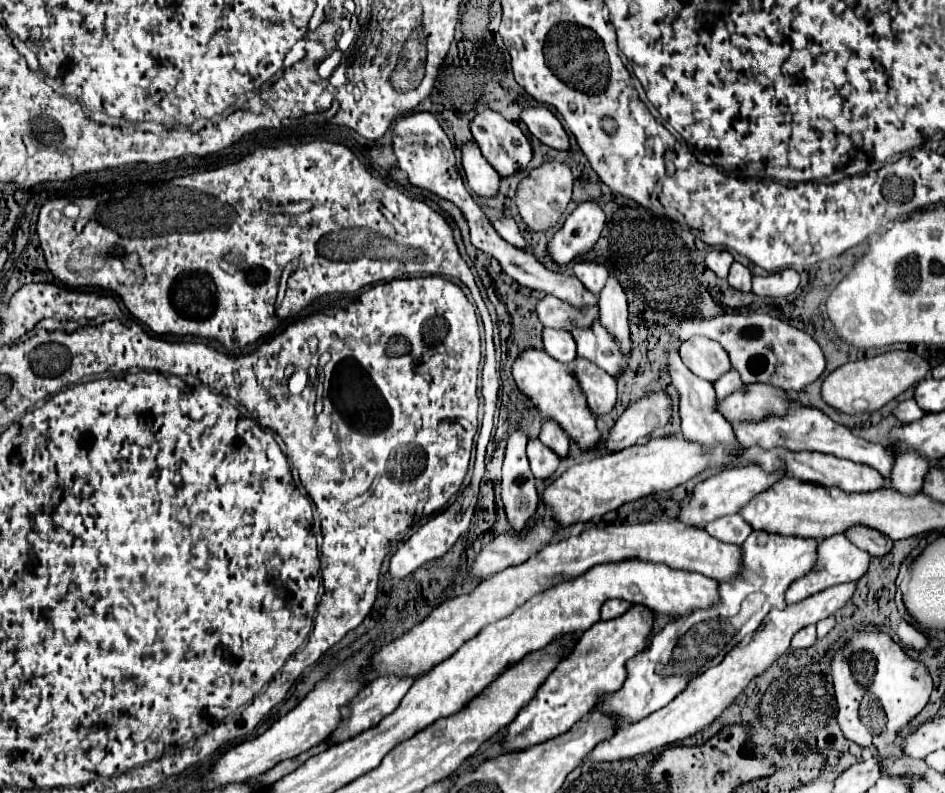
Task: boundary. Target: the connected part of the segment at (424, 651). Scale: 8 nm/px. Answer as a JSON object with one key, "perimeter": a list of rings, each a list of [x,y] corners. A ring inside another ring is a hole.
{"perimeter":[[[654,521],[640,525],[612,525],[606,529],[586,529],[578,537],[566,537],[558,543],[546,545],[540,553],[532,555],[530,561],[524,561],[516,567],[508,567],[490,579],[482,581],[472,593],[454,597],[438,605],[422,623],[414,625],[402,637],[382,645],[372,657],[370,667],[362,675],[362,683],[370,683],[382,675],[396,677],[422,677],[434,665],[454,655],[468,639],[472,639],[482,627],[494,623],[532,595],[550,589],[554,583],[572,579],[598,563],[626,561],[626,559],[644,559],[654,563],[666,563],[674,569],[688,569],[702,573],[710,579],[734,579],[738,575],[738,563],[742,553],[738,545],[726,545],[710,537],[702,527],[686,527],[678,521]]]}

